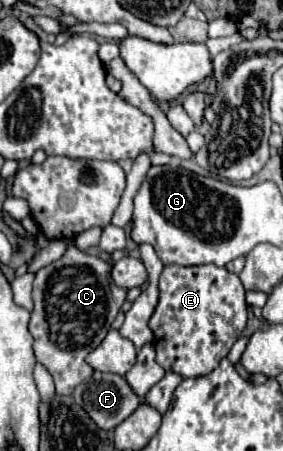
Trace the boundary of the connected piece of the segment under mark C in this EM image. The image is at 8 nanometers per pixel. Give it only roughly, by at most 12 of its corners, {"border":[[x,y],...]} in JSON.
{"border":[[70,245],[36,273],[34,355],[70,395],[126,301]]}

